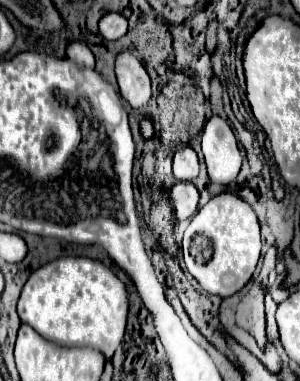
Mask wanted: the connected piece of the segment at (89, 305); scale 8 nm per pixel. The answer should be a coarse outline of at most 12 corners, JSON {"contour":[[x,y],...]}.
{"contour":[[58,257],[22,287],[44,339],[112,359],[128,291],[102,261]]}

